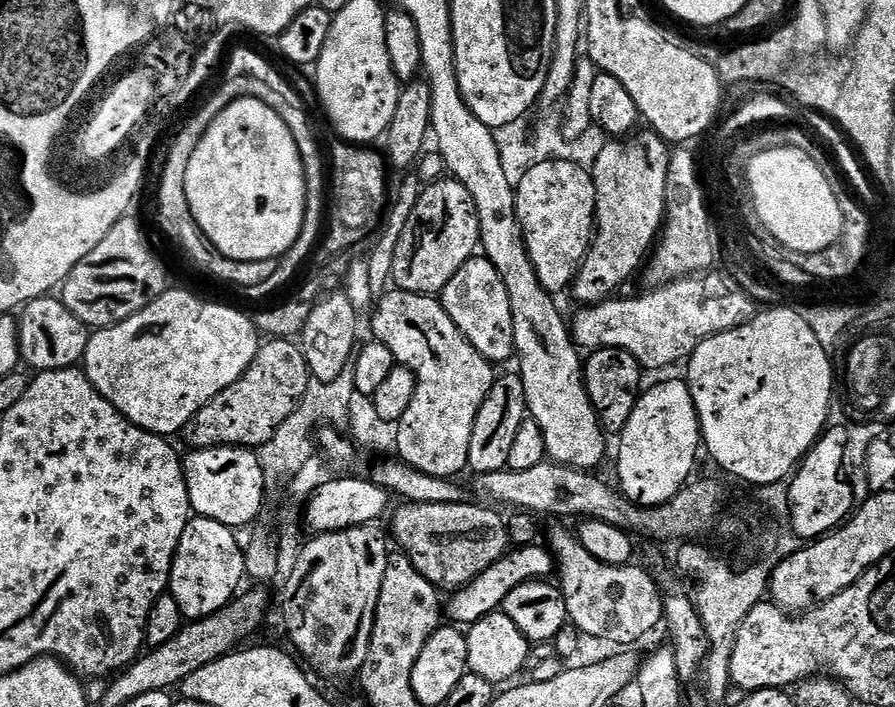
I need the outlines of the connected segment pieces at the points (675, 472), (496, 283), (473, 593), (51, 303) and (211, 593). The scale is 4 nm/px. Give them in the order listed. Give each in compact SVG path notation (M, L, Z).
M683 379L664 380L654 385L649 392L648 389L641 391L640 401L634 406L634 414L630 414L630 422L626 422L624 429L618 433L618 440L620 461L616 464L616 472L620 475L619 491L632 504L639 504L642 508L659 508L662 504L671 504L672 499L693 479L696 455L702 452L700 419L687 383Z
M477 254L467 260L450 278L442 293L442 303L446 314L458 326L458 330L493 365L499 366L503 360L513 359L516 343L514 342L514 314L510 314L510 294L506 294L506 282L498 270L483 255Z
M539 543L528 544L524 548L513 547L511 551L504 555L498 562L494 562L494 566L490 566L490 570L486 570L482 575L476 576L464 588L457 588L451 593L452 601L447 601L446 616L448 616L453 625L456 626L471 626L478 623L482 618L486 618L491 612L501 611L506 602L506 594L510 594L510 590L514 590L514 586L522 586L531 580L543 580L551 577L553 568L554 572L554 557L547 547L540 548Z
M46 295L39 300L32 300L23 305L18 316L20 358L25 365L29 364L29 369L36 368L37 373L77 367L83 361L88 345L89 327L66 308L63 299L52 299L51 295Z
M196 516L195 518L189 520L188 525L186 526L186 530L182 534L182 538L178 542L178 550L176 551L176 557L172 559L172 579L170 581L170 595L175 598L178 602L178 606L182 610L182 614L189 621L194 620L204 620L207 616L213 616L215 612L222 611L227 604L231 604L234 597L241 591L242 583L246 580L245 568L244 568L244 551L245 549L242 547L242 544L236 541L237 533L226 527L222 522L214 522L210 518L206 518L205 516Z

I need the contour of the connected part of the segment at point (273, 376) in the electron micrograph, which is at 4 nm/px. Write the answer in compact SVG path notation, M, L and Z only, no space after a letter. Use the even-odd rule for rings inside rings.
M269 339L261 343L254 362L222 394L210 398L190 422L186 422L182 439L189 449L197 448L250 448L257 450L274 438L275 432L299 406L307 392L310 373L304 349L292 340Z

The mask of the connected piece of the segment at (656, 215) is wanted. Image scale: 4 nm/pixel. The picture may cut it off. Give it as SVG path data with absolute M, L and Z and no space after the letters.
M643 131L627 138L609 139L590 169L596 187L596 226L592 246L570 289L571 295L576 295L577 305L601 304L615 297L619 293L616 291L636 271L636 275L641 271L664 227L670 148L655 132Z

